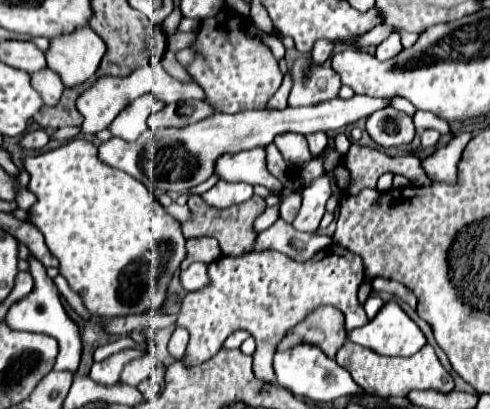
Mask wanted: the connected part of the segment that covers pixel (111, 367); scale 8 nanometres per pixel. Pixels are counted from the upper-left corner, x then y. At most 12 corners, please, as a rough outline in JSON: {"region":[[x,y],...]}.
{"region":[[142,347],[94,363],[90,377],[102,385],[120,381],[126,363],[146,355]]}

